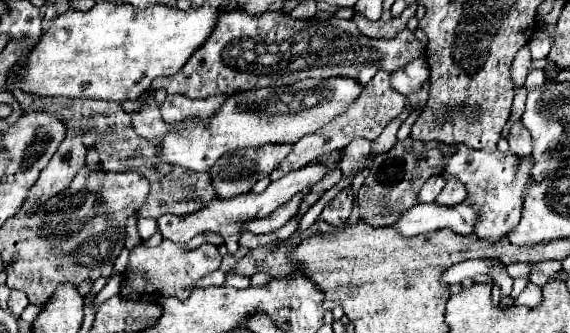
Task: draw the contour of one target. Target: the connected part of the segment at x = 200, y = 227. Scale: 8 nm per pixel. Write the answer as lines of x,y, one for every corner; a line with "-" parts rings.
309,165
309,167
303,167
303,169
297,169
289,175
283,175
281,179
277,181
271,181
269,187
263,191
263,193
245,193
245,195
235,195
231,199
213,199
209,201
209,207
203,207
201,211
195,211
193,215
163,215
157,219
157,227
163,235
163,239
169,239
173,243
189,243
195,235
199,233
205,233
205,231
213,231
213,233
219,233
223,239
225,239
225,245
229,249
229,253
235,253
237,247
239,247
239,237
241,237
241,227
245,221
249,219
259,219
263,215
269,215
271,211
275,211
281,203
287,203
295,193
303,191
305,187
309,185
315,185
329,169
321,167
321,165

